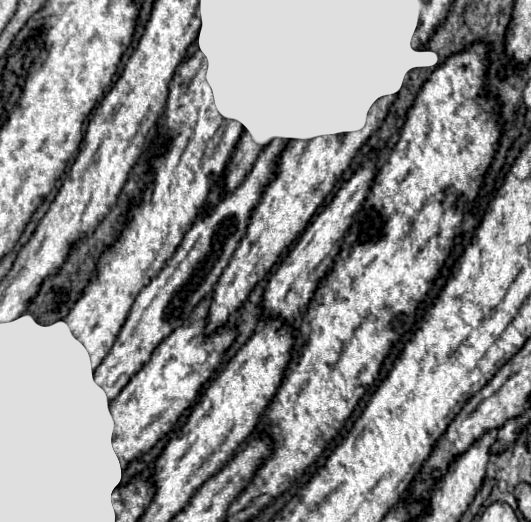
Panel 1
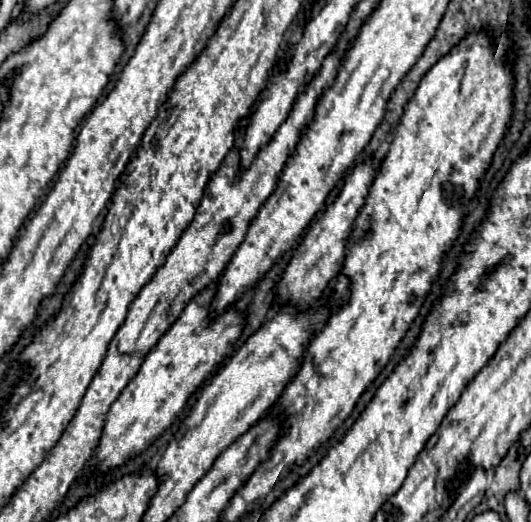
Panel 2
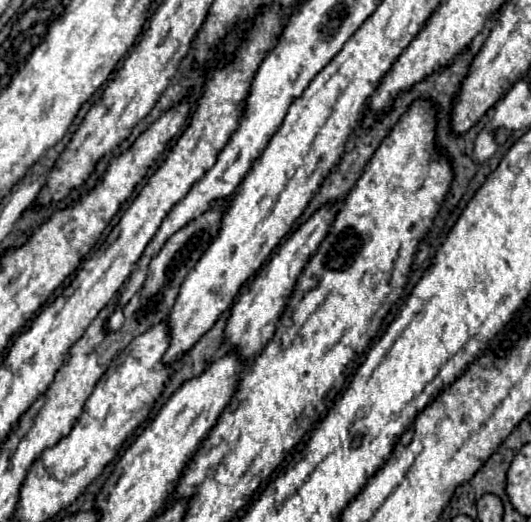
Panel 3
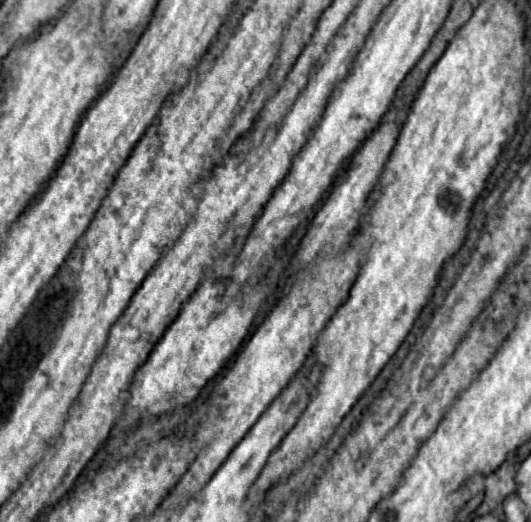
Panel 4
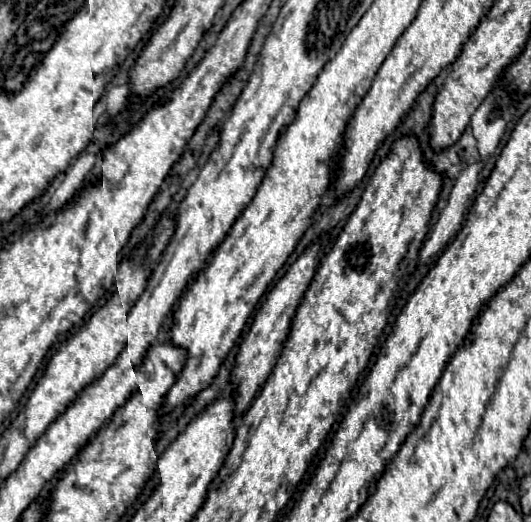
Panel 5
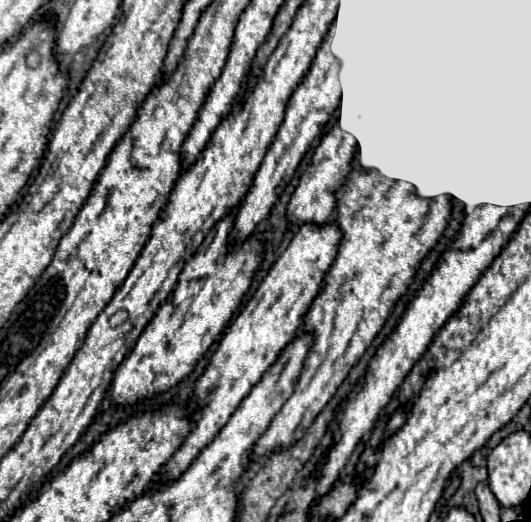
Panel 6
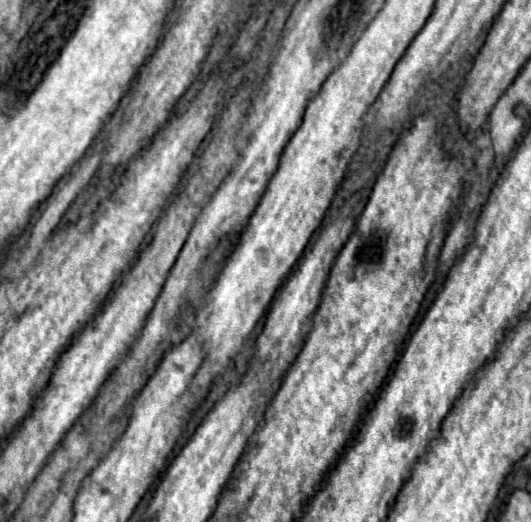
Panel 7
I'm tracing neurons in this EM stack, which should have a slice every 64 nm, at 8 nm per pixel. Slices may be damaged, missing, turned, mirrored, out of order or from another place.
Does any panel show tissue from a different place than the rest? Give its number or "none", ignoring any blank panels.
none

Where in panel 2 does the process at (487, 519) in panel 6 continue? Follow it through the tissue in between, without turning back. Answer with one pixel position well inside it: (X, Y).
(516, 506)

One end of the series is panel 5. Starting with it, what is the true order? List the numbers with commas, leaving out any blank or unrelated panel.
5, 7, 3, 1, 2, 4, 6

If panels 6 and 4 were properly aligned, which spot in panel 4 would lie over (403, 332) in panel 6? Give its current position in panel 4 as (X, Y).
(426, 341)

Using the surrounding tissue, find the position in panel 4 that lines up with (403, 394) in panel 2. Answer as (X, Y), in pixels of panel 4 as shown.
(395, 406)

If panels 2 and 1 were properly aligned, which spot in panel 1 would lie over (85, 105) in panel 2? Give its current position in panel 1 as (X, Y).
(90, 95)

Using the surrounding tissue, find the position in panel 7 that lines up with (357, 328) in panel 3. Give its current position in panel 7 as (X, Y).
(396, 315)

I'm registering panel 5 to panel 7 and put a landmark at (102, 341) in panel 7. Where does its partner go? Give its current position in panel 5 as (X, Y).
(88, 342)

